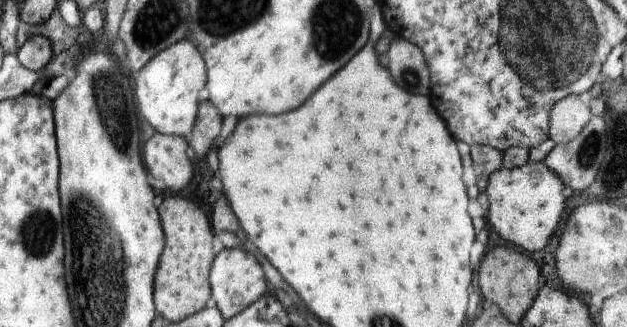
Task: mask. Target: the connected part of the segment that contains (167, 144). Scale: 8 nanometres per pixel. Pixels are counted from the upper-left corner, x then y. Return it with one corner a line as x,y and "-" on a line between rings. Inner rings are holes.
155,131
143,145
147,171
156,179
162,179
171,191
183,190
193,175
193,162
186,153
185,138

